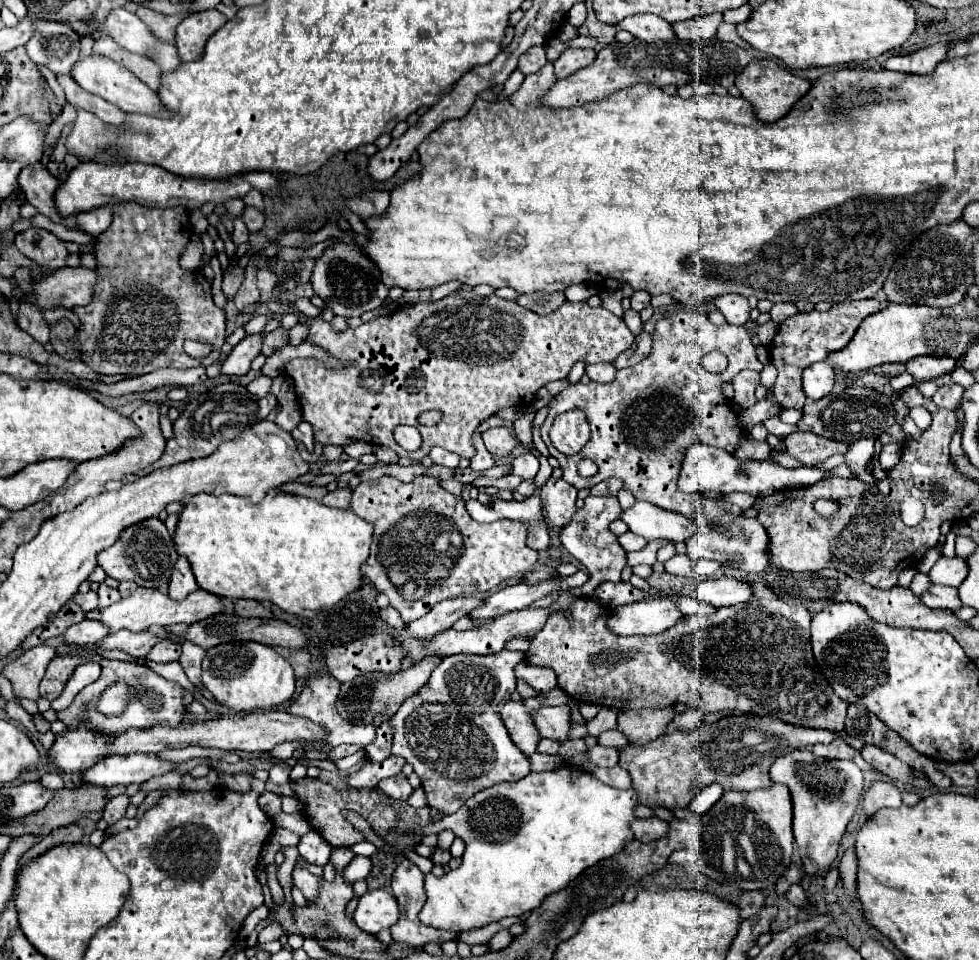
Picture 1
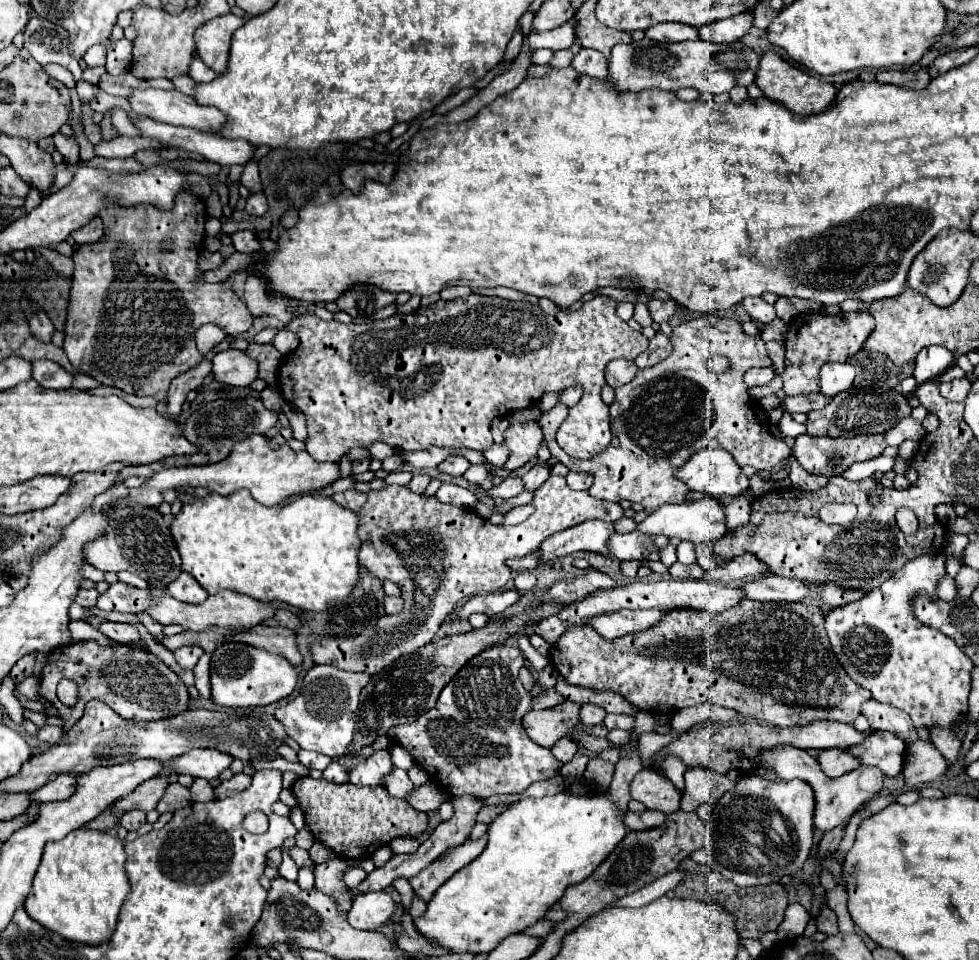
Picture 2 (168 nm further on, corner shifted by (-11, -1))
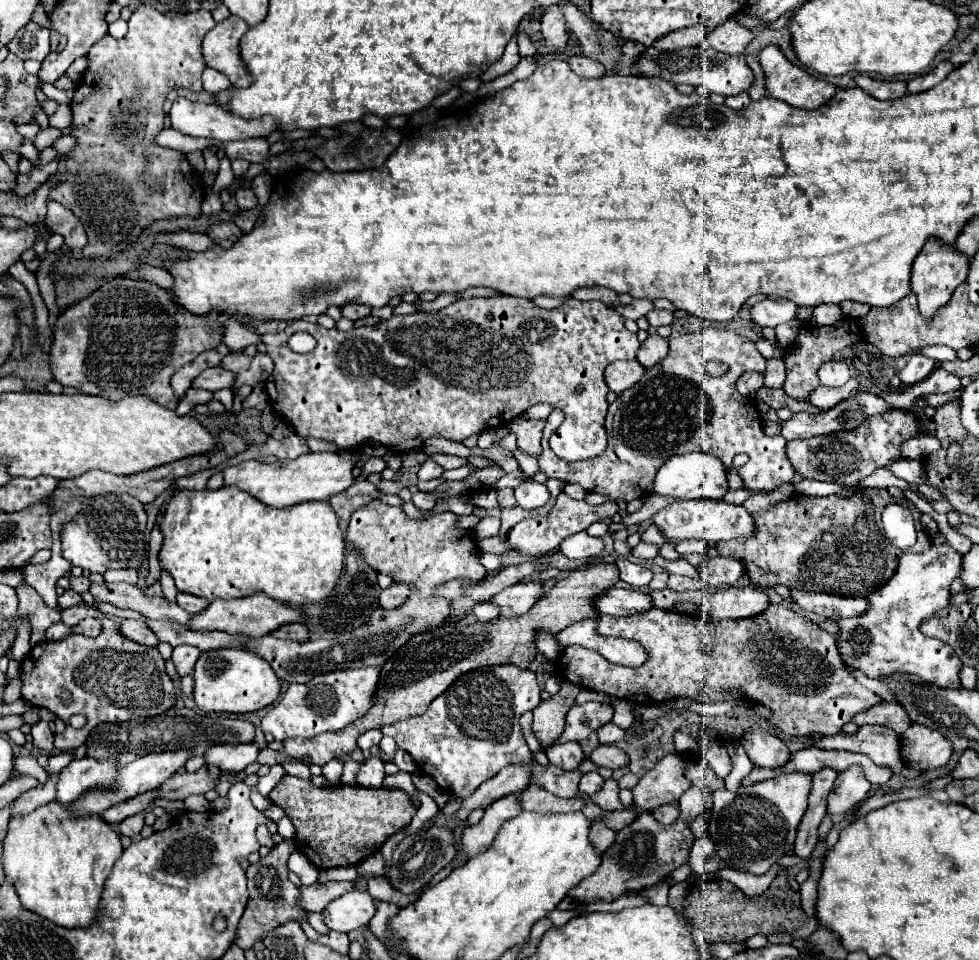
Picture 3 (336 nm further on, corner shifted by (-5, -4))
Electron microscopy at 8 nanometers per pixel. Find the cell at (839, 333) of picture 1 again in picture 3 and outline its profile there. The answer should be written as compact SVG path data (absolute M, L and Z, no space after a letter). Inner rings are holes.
M843 317L836 325L822 327L822 329L802 329L800 335L796 337L796 347L792 349L792 353L788 357L784 357L786 361L786 383L784 383L784 391L798 399L798 401L808 401L810 393L820 385L818 381L818 369L822 363L830 361L832 355L836 351L841 350L846 345L852 345L861 340L861 332L858 323L849 317Z

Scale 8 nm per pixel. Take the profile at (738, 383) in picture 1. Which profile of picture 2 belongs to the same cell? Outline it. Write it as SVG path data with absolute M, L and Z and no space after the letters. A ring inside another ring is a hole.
M750 368L746 374L744 374L744 382L748 388L752 386L762 386L762 384L768 384L772 378L774 378L774 368Z

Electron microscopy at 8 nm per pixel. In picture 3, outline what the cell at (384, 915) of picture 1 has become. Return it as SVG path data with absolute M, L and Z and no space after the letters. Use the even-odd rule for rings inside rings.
M352 891L352 893L344 893L344 897L338 897L336 901L330 901L324 907L322 917L326 927L330 927L332 931L348 933L366 927L368 921L374 917L374 913L376 913L376 905L370 893Z

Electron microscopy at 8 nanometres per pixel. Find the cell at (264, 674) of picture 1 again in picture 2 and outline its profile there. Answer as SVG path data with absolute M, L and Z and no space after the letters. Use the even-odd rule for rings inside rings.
M224 642L212 654L210 680L212 680L212 700L218 706L248 708L248 706L266 706L290 696L298 684L298 674L284 656L270 654L262 648L242 642Z

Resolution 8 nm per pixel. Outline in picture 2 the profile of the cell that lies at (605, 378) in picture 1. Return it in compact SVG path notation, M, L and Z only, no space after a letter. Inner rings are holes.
M612 360L606 366L606 382L608 382L608 386L616 388L616 386L622 386L622 384L628 384L636 376L636 372L638 372L638 368L636 368L634 362Z

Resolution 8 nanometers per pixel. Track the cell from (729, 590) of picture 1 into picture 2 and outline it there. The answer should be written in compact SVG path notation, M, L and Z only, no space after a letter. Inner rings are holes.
M766 576L766 578L756 578L746 582L740 590L746 590L748 600L760 600L760 602L802 602L804 598L808 600L812 596L812 590L800 582L800 580L790 580L782 576Z

